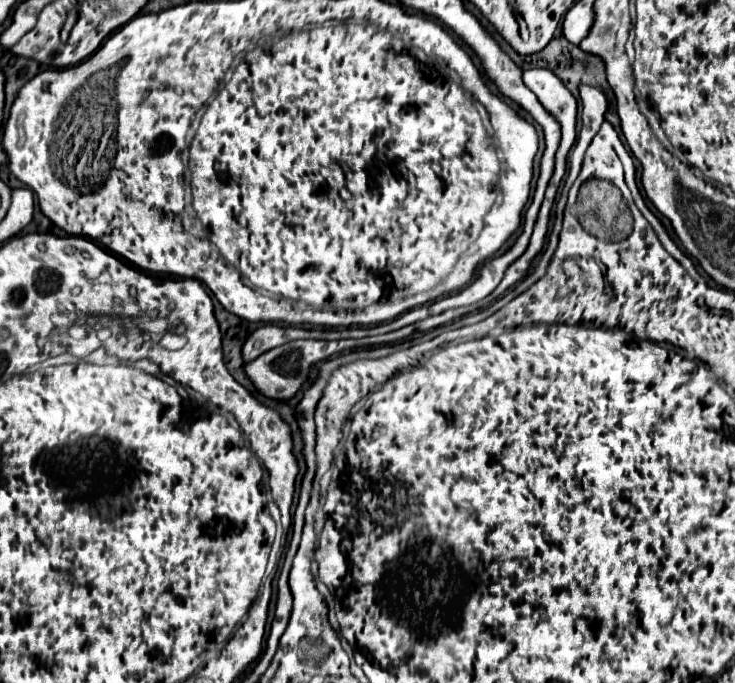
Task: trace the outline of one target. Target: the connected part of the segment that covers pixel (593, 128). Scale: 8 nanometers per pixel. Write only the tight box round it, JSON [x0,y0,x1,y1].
[563,84,607,190]

